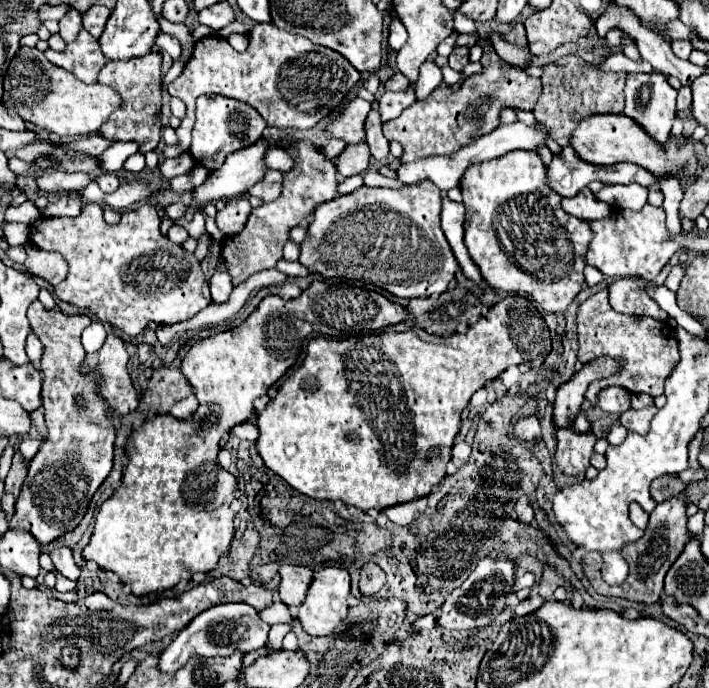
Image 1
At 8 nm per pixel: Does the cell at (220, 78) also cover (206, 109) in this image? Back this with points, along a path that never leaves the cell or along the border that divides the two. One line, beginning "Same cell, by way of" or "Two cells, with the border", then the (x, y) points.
Two cells, with the border (189, 152), (192, 143), (192, 128), (196, 121), (196, 100), (201, 95), (217, 94), (244, 101), (251, 105), (251, 107), (254, 107), (263, 117)

